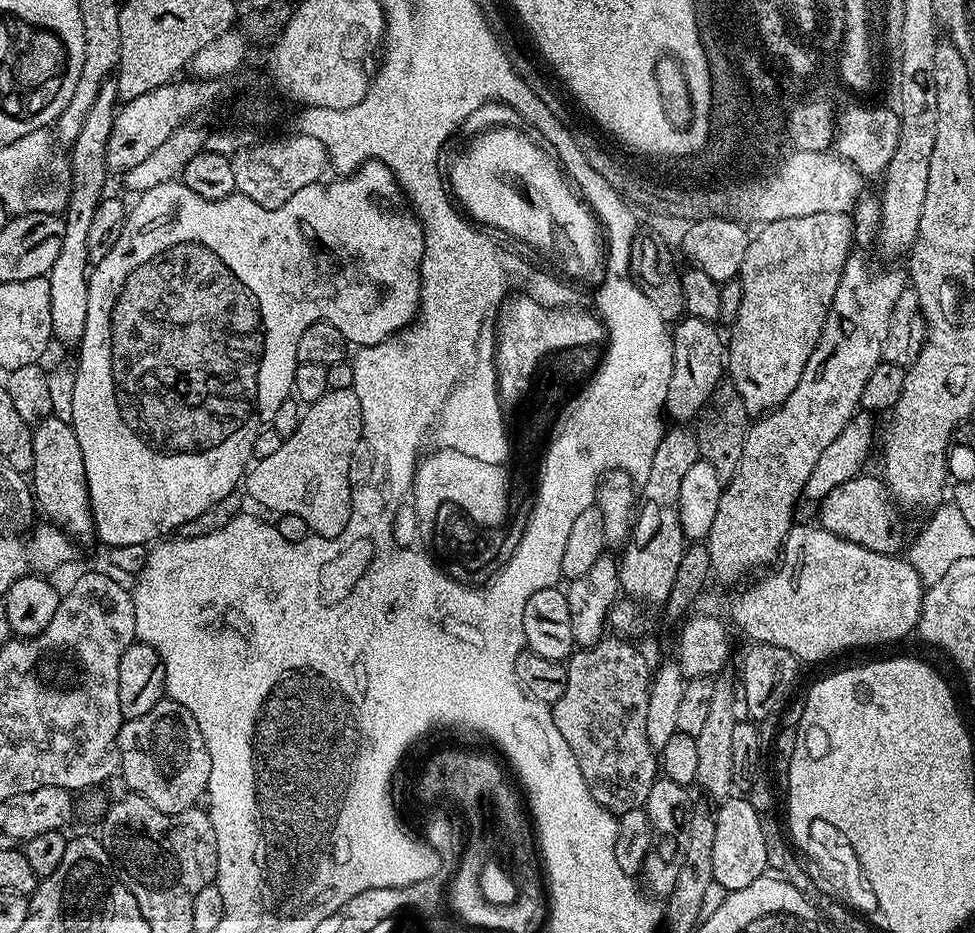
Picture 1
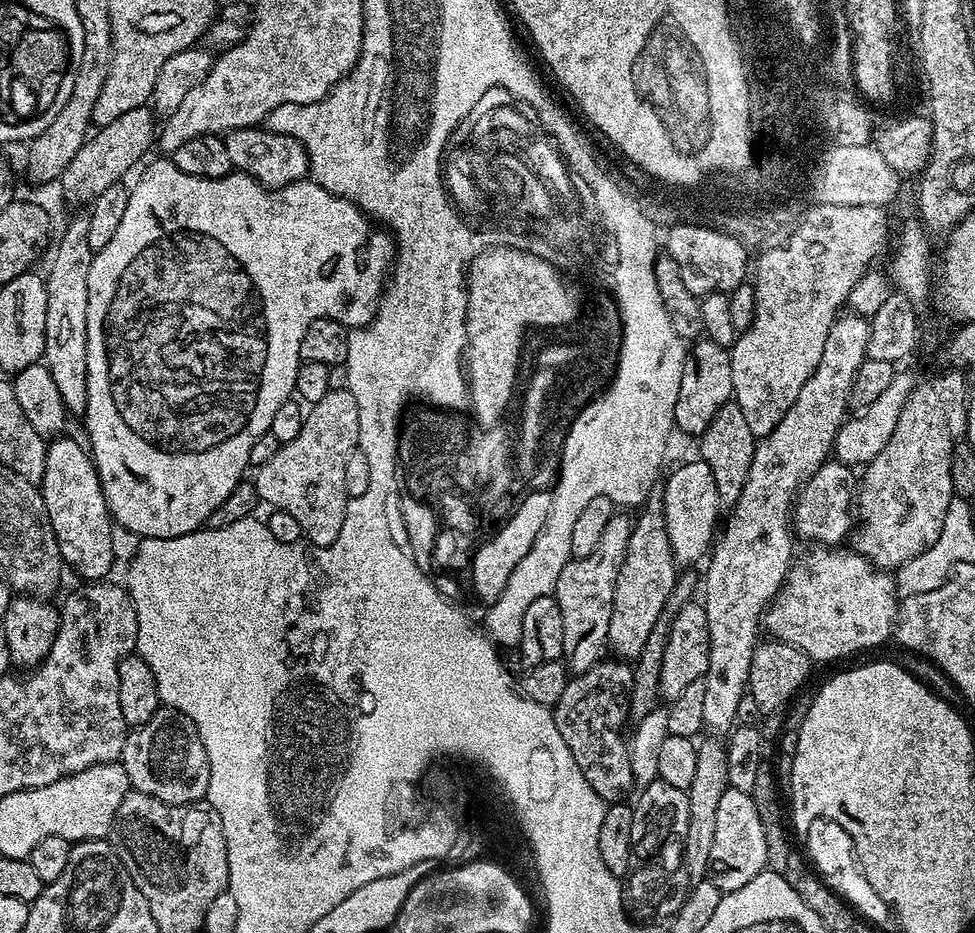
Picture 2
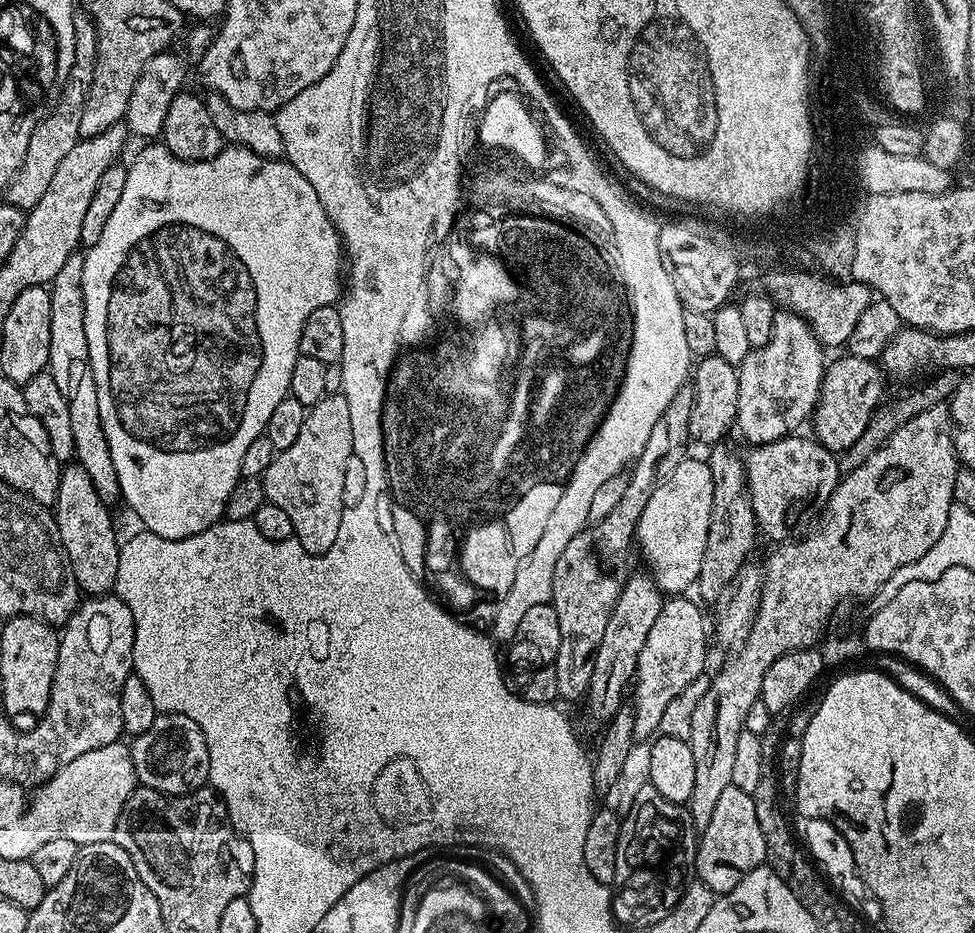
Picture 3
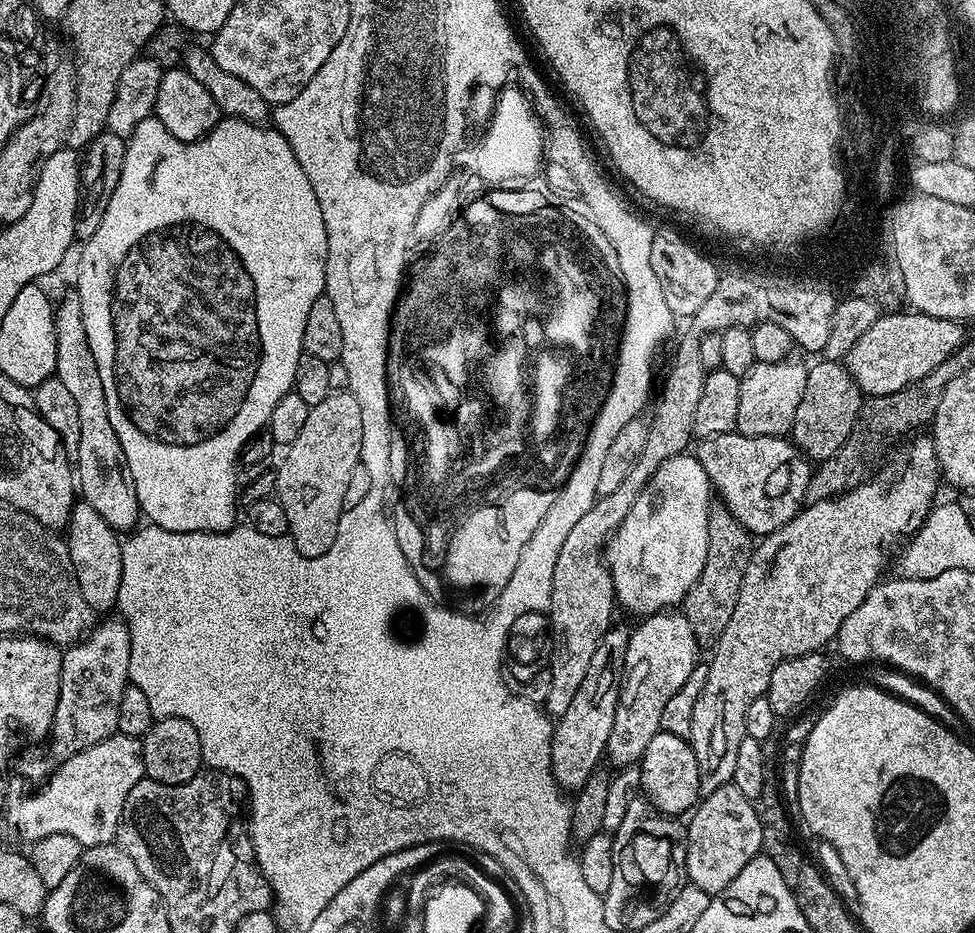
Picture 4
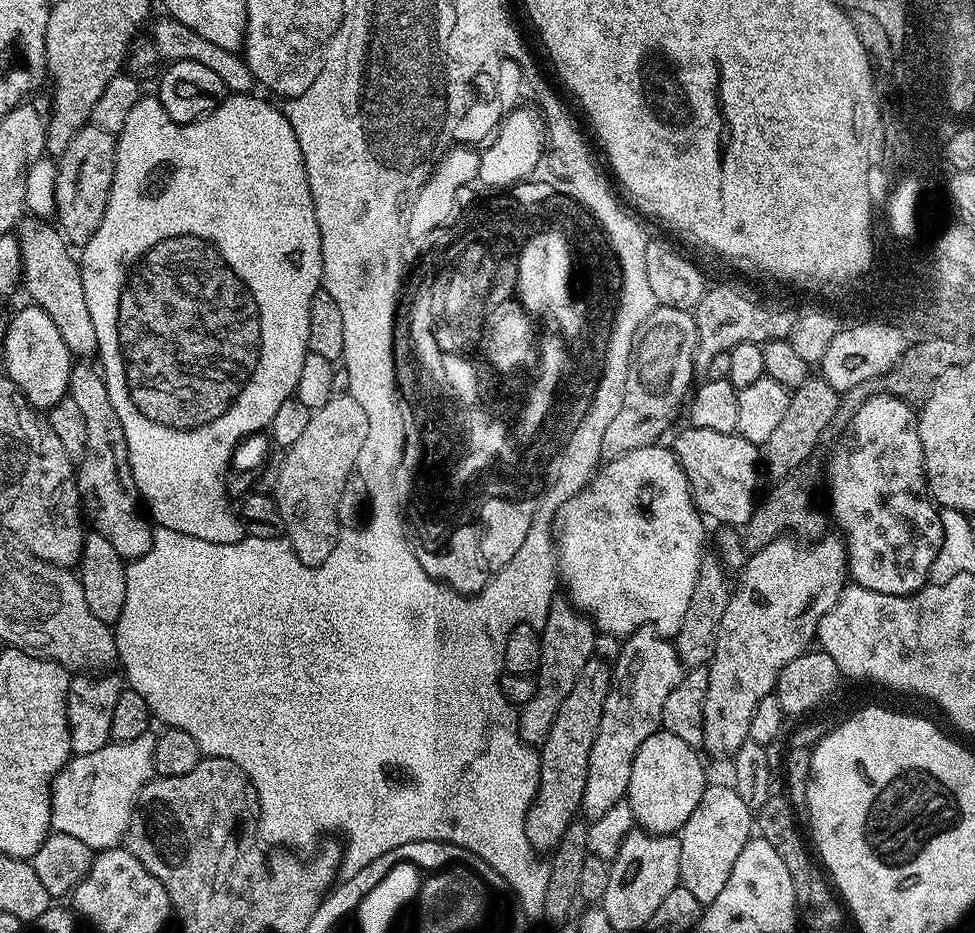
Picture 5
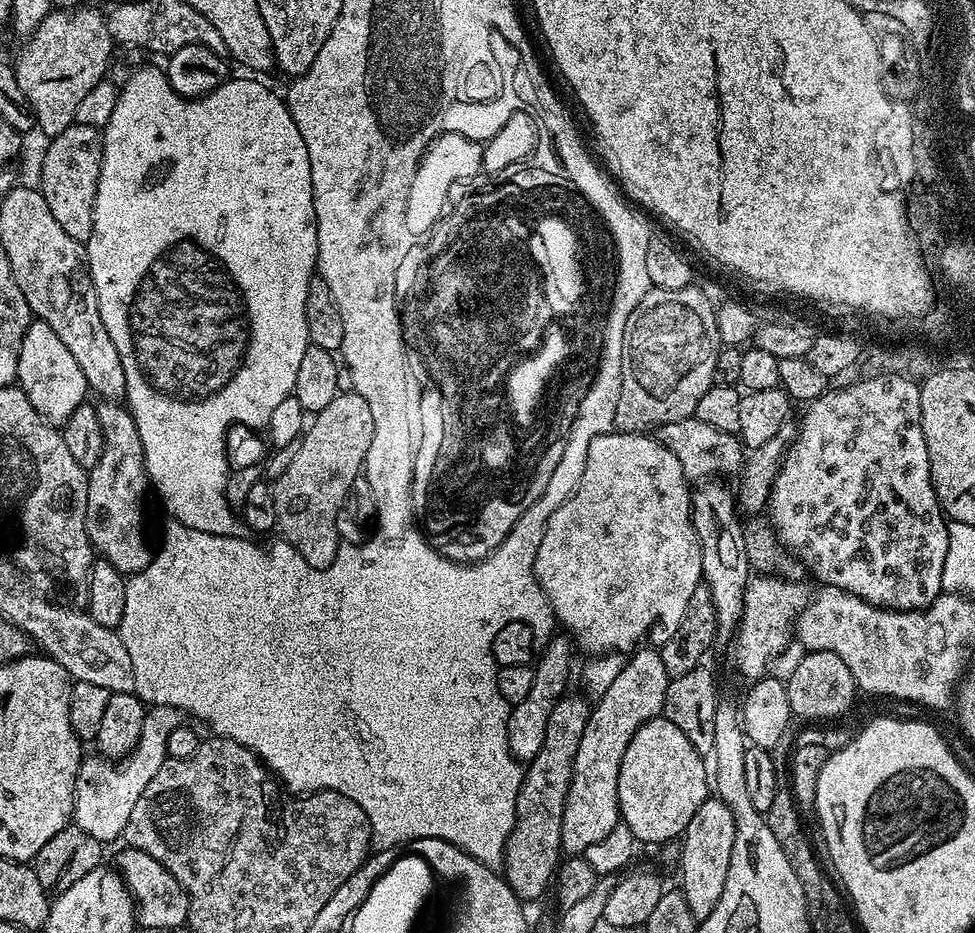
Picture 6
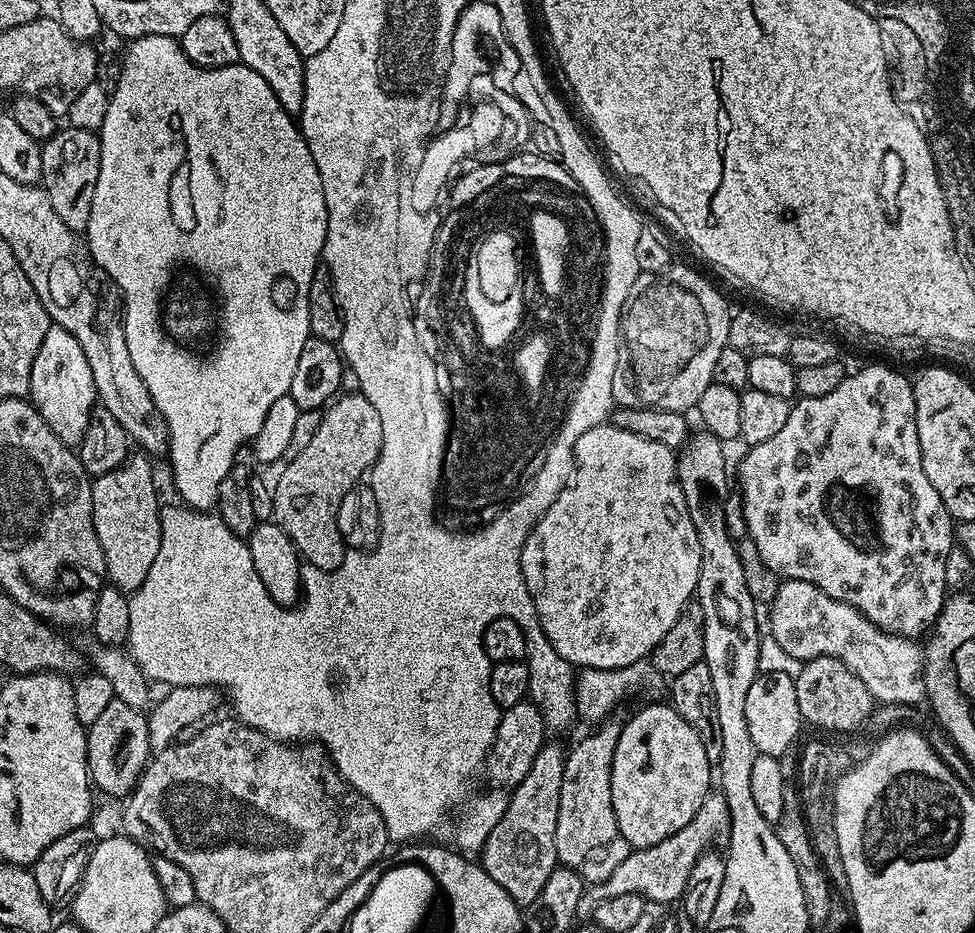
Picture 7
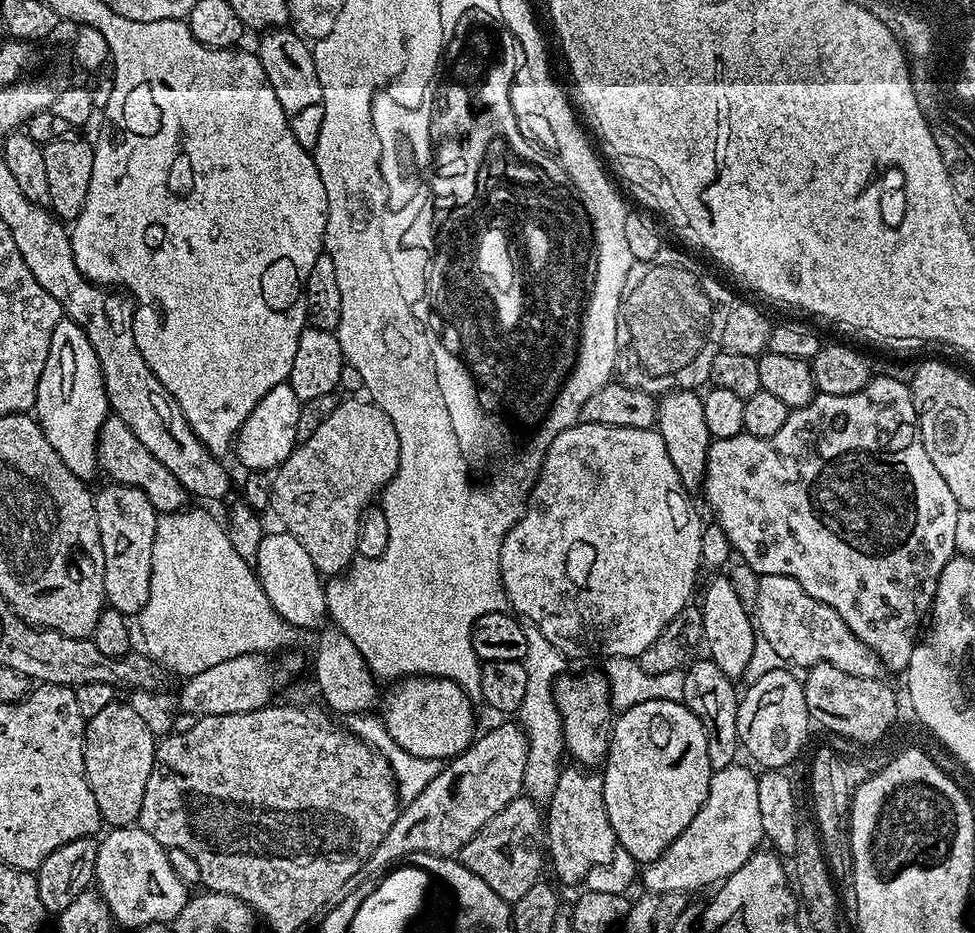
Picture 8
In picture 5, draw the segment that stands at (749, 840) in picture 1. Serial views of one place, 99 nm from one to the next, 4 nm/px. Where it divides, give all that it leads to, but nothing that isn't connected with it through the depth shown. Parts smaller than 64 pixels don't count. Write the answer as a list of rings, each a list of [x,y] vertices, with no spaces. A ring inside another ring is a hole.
[[[709,783],[705,787],[698,806],[694,806],[694,814],[686,818],[678,833],[682,846],[680,884],[698,898],[701,906],[714,902],[726,890],[726,881],[730,870],[734,870],[734,862],[738,862],[738,854],[742,854],[742,846],[754,836],[753,809],[738,798],[735,788],[724,784]]]

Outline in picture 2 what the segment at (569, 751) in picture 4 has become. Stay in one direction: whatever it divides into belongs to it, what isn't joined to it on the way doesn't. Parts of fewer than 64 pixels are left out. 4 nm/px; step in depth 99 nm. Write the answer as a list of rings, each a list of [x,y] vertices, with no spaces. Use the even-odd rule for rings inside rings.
[[[649,499],[647,508],[648,512],[635,517],[632,525],[624,561],[618,570],[614,586],[614,602],[610,614],[608,648],[613,657],[628,662],[635,661],[642,654],[642,646],[646,646],[646,638],[650,638],[650,630],[654,630],[666,606],[666,598],[670,598],[670,590],[674,590],[678,575],[678,565],[672,558],[672,547],[665,526],[663,499]]]

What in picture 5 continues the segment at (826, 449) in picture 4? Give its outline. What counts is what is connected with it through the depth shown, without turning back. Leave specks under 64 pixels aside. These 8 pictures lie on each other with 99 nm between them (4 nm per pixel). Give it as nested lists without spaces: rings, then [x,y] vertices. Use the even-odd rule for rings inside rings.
[[[810,378],[802,387],[795,389],[789,395],[786,415],[782,417],[782,422],[774,434],[762,445],[762,464],[772,475],[773,481],[783,480],[784,477],[809,463],[813,458],[812,451],[816,448],[816,443],[824,436],[824,431],[832,424],[832,419],[836,416],[836,411],[840,408],[841,393],[834,390],[822,378]]]

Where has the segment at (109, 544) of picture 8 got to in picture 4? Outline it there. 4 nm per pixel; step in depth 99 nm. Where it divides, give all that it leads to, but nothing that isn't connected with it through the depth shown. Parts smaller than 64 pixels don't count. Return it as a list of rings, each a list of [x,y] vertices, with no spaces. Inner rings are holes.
[[[68,290],[54,308],[56,314],[56,341],[58,358],[54,375],[65,384],[66,390],[78,402],[78,423],[82,439],[78,442],[78,458],[74,472],[78,477],[78,492],[83,503],[94,506],[102,518],[117,533],[128,534],[137,527],[142,513],[134,490],[134,478],[130,478],[130,466],[126,466],[126,454],[122,454],[122,442],[110,426],[110,410],[106,410],[106,393],[102,378],[98,375],[98,362],[94,362],[94,350],[90,350],[90,338],[86,338],[86,322],[82,322],[82,302],[75,290]]]

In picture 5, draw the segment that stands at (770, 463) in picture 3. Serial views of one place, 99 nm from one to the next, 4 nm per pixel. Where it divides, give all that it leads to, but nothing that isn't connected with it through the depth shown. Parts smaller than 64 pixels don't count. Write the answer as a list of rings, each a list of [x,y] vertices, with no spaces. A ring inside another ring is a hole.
[[[684,426],[676,436],[674,451],[692,488],[692,500],[701,514],[709,521],[717,520],[715,523],[720,526],[748,523],[758,503],[756,487],[760,484],[760,472],[762,476],[762,452],[757,445],[735,432],[718,434],[718,430]]]

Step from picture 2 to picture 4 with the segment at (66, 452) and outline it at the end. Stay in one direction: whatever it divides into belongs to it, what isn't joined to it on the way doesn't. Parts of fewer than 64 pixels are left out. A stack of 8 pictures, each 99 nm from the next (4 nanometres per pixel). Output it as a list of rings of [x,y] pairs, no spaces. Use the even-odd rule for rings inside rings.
[[[77,502],[73,504],[72,513],[68,519],[66,539],[70,562],[74,562],[74,574],[78,578],[78,590],[82,590],[82,598],[86,598],[93,613],[104,614],[100,612],[106,611],[107,608],[115,609],[118,590],[122,586],[122,550],[120,549],[122,540],[116,529],[108,525],[106,518],[102,518],[102,514],[98,514],[98,510],[94,510],[94,506]]]

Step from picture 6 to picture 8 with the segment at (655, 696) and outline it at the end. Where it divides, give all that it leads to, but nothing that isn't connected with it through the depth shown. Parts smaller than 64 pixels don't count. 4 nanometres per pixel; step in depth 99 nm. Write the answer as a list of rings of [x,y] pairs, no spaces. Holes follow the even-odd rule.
[[[583,766],[571,767],[563,769],[554,794],[546,803],[546,856],[562,883],[580,886],[594,866],[610,862],[618,845],[606,814],[603,775]]]

